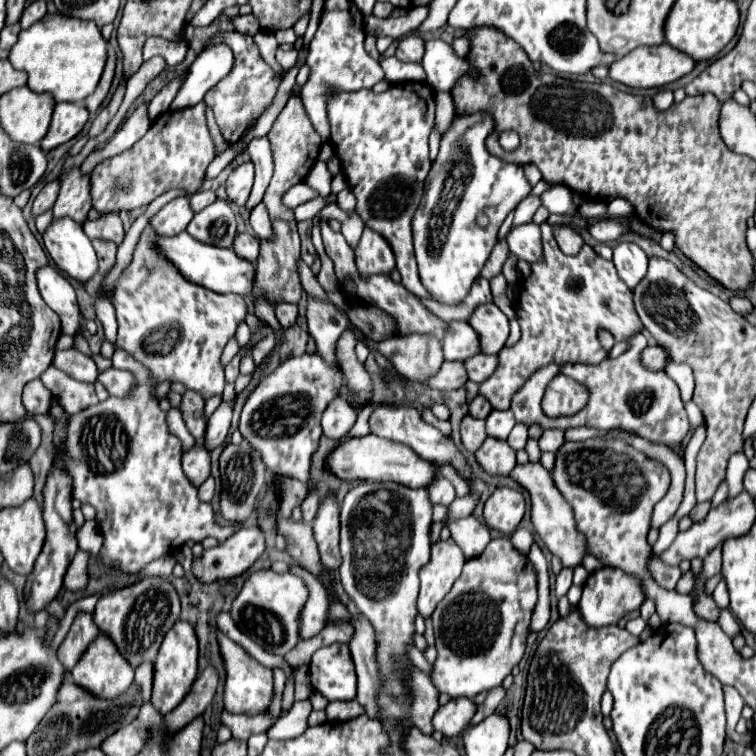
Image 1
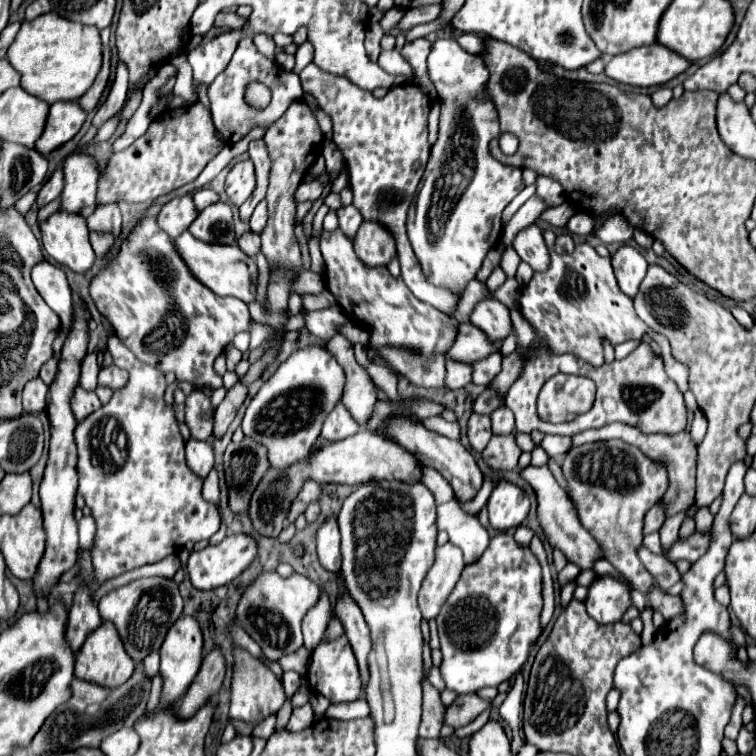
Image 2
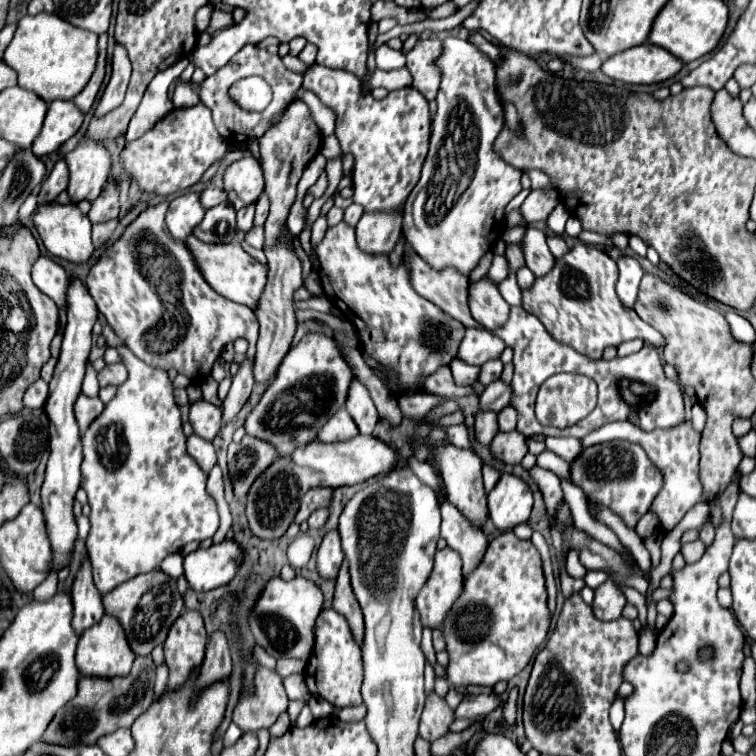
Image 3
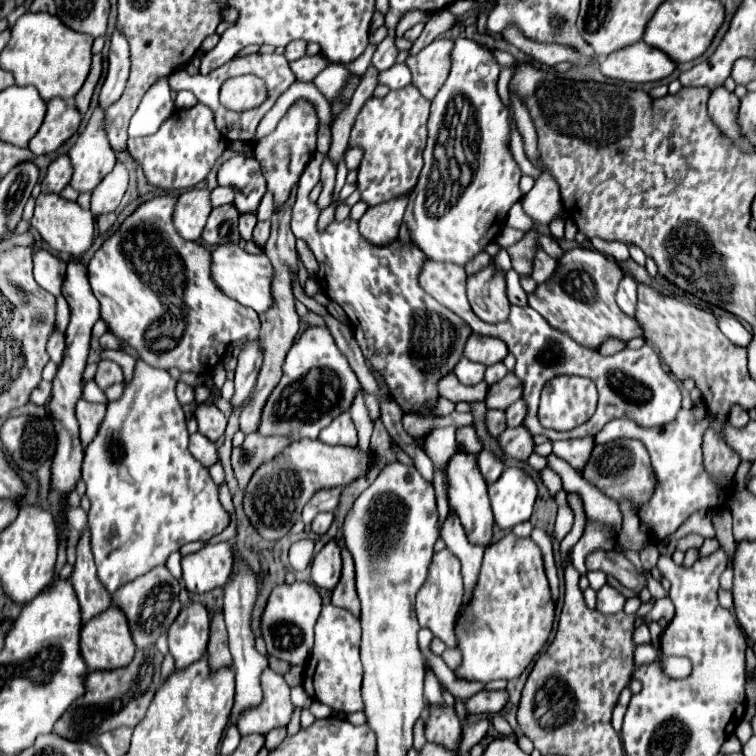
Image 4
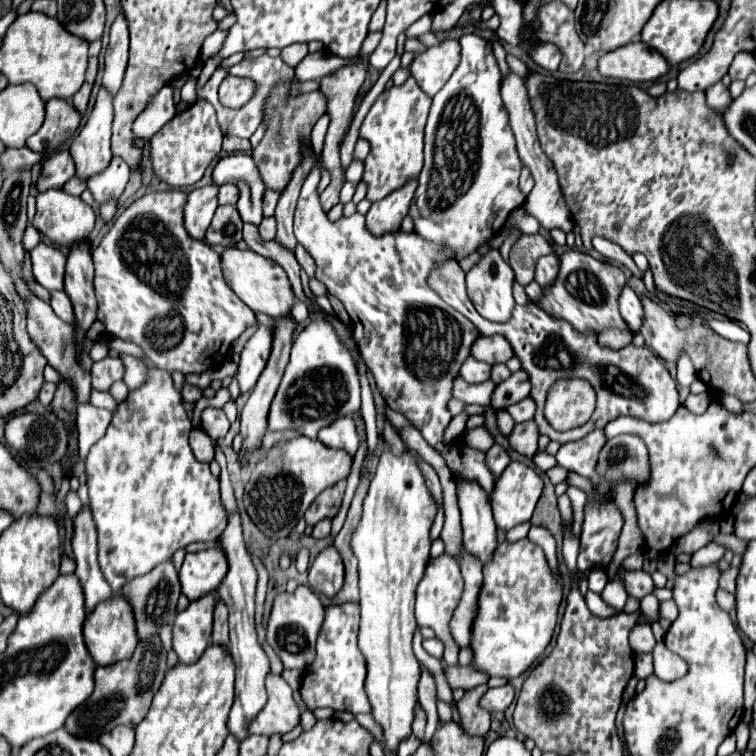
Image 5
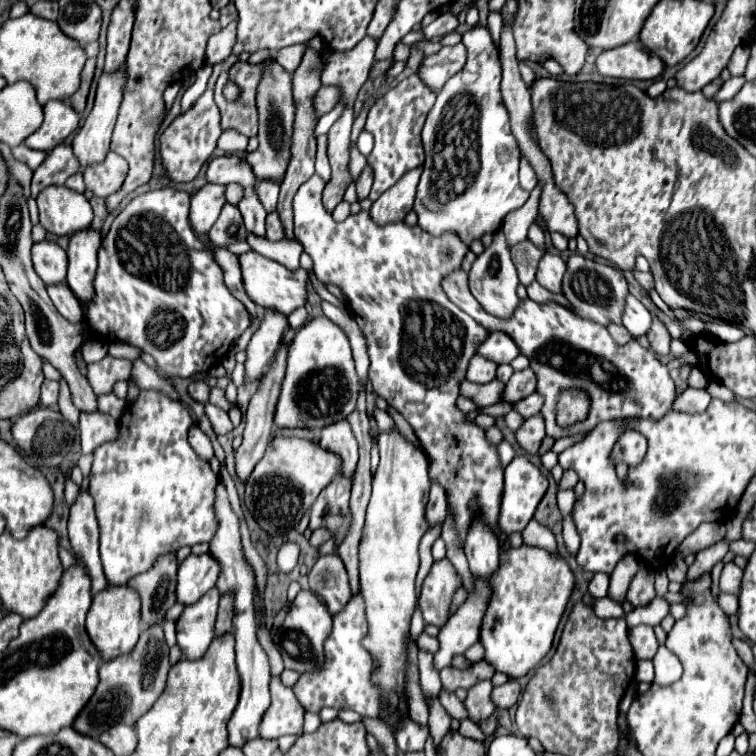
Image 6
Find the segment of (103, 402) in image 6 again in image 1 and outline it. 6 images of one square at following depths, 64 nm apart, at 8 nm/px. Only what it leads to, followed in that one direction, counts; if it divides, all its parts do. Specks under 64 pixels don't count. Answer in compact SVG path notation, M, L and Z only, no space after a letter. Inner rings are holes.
M70 348L64 352L56 352L54 364L80 382L96 382L98 368L96 368L96 362L92 356L86 356L82 352Z

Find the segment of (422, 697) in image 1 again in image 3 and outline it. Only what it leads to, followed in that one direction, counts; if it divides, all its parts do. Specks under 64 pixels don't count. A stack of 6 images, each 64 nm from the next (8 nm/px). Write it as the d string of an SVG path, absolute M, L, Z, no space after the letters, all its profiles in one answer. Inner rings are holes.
M436 694L426 698L426 706L420 720L420 736L424 740L438 740L450 734L450 724L454 722L454 710Z

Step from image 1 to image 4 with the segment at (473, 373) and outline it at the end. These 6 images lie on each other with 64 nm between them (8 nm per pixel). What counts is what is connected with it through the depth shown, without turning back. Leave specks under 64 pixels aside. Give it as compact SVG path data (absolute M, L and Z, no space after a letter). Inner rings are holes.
M498 362L498 364L492 364L492 366L488 366L484 380L486 380L488 384L496 384L496 382L498 382L498 380L502 380L506 374L508 374L506 366L504 366L502 362Z

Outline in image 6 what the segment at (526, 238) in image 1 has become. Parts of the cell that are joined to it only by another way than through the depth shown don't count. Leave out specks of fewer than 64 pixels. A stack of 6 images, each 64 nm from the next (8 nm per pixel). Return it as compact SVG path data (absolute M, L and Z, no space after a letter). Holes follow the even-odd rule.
M544 254L540 264L538 264L538 272L536 272L536 280L550 292L554 294L562 294L562 278L566 272L566 262L560 256L554 254Z

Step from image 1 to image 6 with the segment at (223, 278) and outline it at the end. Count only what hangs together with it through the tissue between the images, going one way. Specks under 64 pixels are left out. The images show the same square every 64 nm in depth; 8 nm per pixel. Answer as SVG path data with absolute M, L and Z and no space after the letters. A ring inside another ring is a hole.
M252 250L240 256L240 266L242 266L242 272L244 272L244 288L246 288L248 296L258 306L276 308L278 312L288 316L296 308L306 304L306 298L308 298L308 290L306 290L308 272L304 268L288 270L282 264L278 264L274 260L268 260L266 256L260 256L258 252L252 252Z

